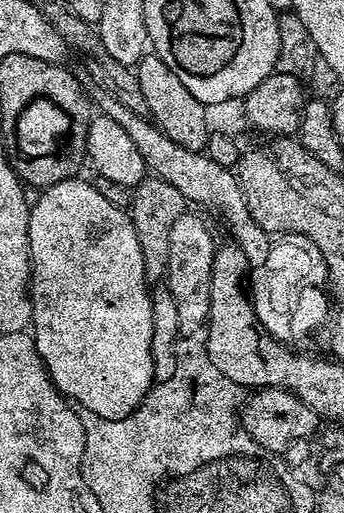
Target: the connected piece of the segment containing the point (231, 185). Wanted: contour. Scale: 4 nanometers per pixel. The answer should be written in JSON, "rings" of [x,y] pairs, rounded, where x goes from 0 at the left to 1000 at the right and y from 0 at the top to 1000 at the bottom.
{"rings":[[[285,175],[276,185],[276,205],[285,218],[323,234],[343,238],[378,263],[381,275],[401,287],[401,296],[424,322],[424,327],[459,349],[474,349],[509,363],[520,376],[535,380],[541,394],[578,396],[631,407],[648,423],[674,454],[674,468],[706,485],[709,499],[727,522],[765,517],[767,505],[785,491],[791,474],[785,456],[750,439],[718,407],[715,388],[703,380],[701,363],[692,359],[686,339],[613,312],[596,296],[532,288],[497,275],[453,242],[430,230],[392,224],[372,209],[308,177]]]}

